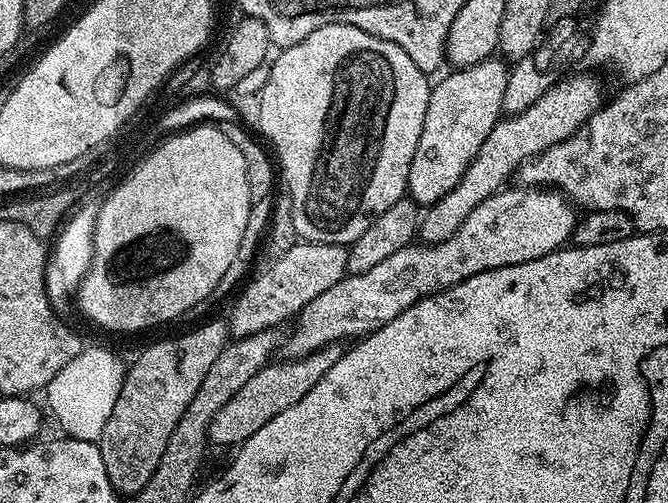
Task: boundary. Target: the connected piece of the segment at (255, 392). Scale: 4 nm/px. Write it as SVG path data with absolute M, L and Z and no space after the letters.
M343 343L328 344L325 348L311 352L309 356L284 358L281 364L265 364L258 374L254 374L254 378L250 378L250 382L246 382L246 386L242 386L242 390L238 390L238 394L234 394L234 398L230 398L230 402L226 402L226 406L222 406L222 410L218 410L218 414L214 414L208 427L209 445L221 444L232 450L244 444L246 438L262 430L262 426L266 426L270 418L278 418L282 410L290 410L294 402L306 398L306 394L310 394L310 390L314 390L314 386L322 382L326 370L330 370L330 366L334 366L334 362L342 358L344 351L346 348Z

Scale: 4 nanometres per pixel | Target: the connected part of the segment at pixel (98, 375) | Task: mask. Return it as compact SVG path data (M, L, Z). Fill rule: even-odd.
M85 346L78 358L70 358L48 384L48 408L60 423L65 437L73 440L99 441L106 426L106 418L114 411L114 402L122 390L126 364L123 364L108 348Z

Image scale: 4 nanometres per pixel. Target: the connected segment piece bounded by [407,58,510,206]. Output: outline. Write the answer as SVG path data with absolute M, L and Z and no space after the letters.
M489 58L465 68L449 71L445 80L435 81L428 94L426 122L422 122L422 138L410 162L407 195L417 205L427 206L446 198L466 174L470 162L482 150L486 134L502 118L503 94L509 75L509 65L500 58Z

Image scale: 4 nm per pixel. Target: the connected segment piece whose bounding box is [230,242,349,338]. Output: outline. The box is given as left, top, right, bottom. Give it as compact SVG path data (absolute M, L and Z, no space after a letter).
M298 242L286 250L286 254L275 257L265 272L258 273L256 277L253 275L243 285L244 293L237 298L232 308L231 335L239 338L255 332L271 332L279 329L279 324L286 323L291 316L292 319L299 317L300 311L314 302L318 294L326 294L330 286L349 275L348 253L349 249L343 244Z

